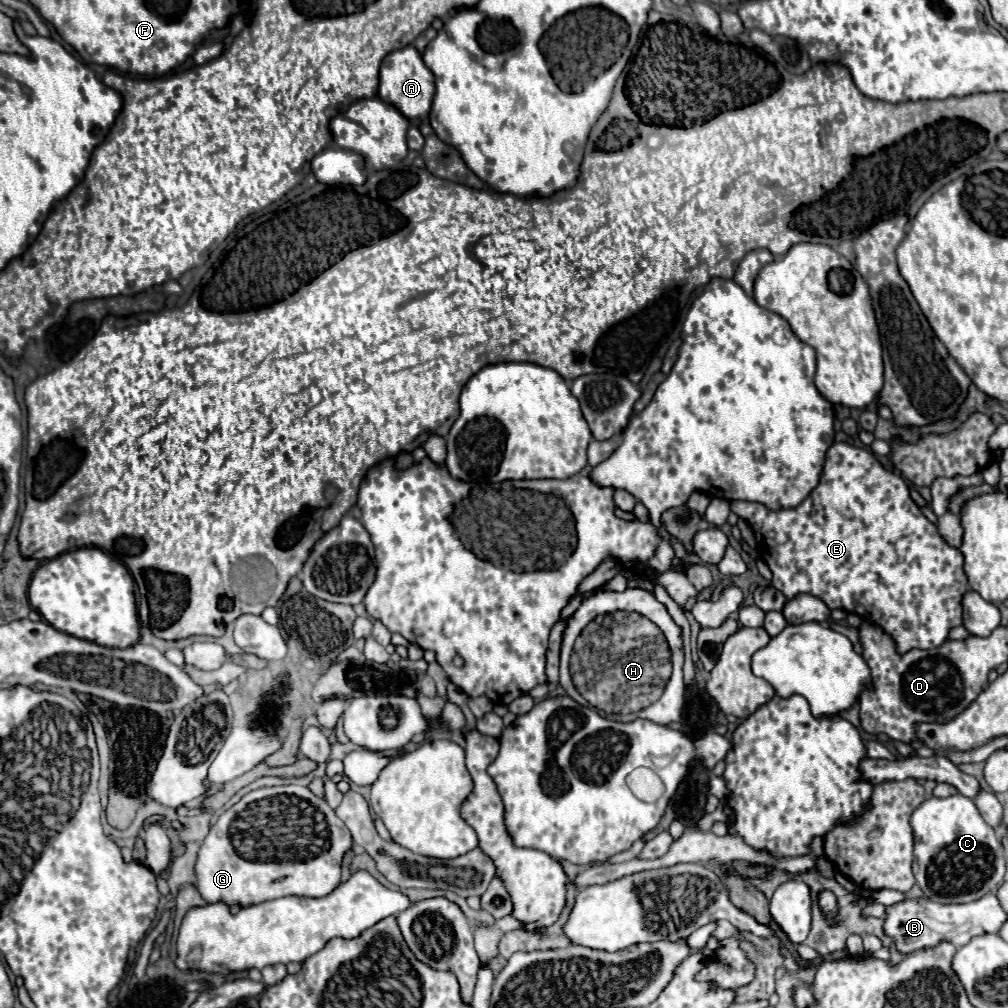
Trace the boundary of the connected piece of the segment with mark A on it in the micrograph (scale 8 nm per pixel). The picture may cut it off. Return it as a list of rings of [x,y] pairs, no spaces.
[[[412,45],[404,47],[404,49],[398,49],[398,51],[392,51],[384,57],[384,61],[380,65],[378,97],[382,101],[386,101],[388,105],[396,107],[408,121],[428,117],[432,97],[434,97],[434,75],[424,65],[422,55]]]

